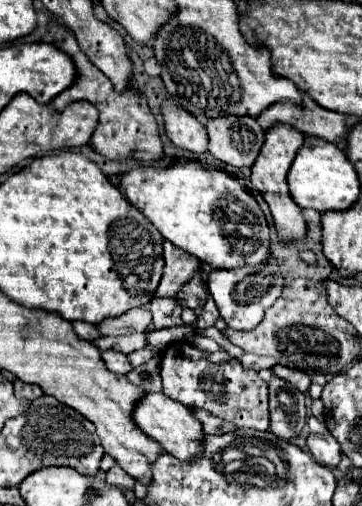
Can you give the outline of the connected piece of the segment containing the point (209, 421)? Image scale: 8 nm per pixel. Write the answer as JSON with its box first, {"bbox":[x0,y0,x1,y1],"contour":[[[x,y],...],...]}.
{"bbox":[192,407,236,433],"contour":[[[194,407],[192,409],[196,419],[202,423],[202,429],[206,433],[222,433],[222,431],[234,431],[236,427],[232,423],[226,423],[224,419],[218,419],[214,415],[210,415],[206,409],[200,409],[200,407]]]}

